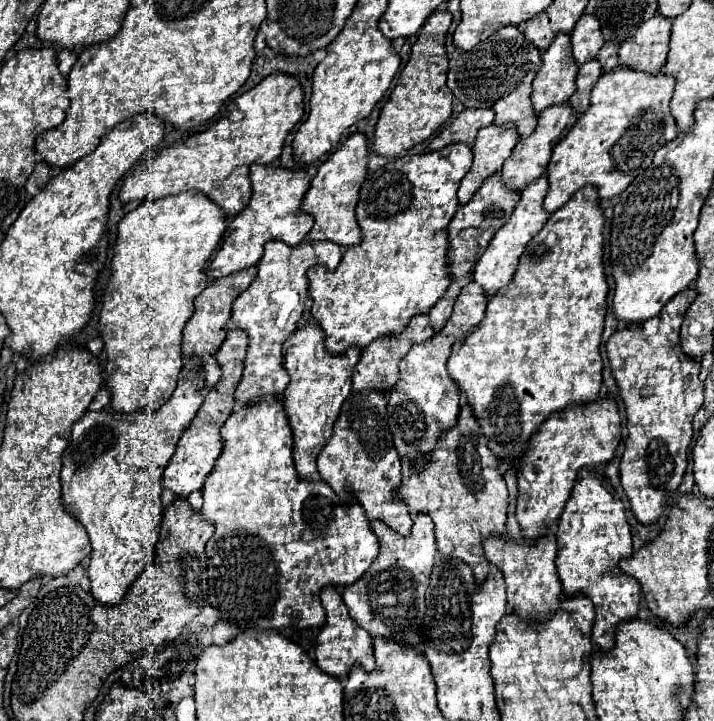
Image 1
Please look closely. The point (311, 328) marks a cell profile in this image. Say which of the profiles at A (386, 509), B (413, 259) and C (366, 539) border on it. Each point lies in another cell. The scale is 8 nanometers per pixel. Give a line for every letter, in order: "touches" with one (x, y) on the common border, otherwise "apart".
A: touches (330, 435)
B: touches (325, 344)
C: touches (292, 445)

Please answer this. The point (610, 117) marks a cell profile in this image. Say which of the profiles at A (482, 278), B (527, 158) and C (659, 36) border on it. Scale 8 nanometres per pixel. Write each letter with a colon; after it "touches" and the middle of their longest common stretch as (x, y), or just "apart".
A: touches (545, 194)
B: touches (557, 144)
C: touches (640, 70)

